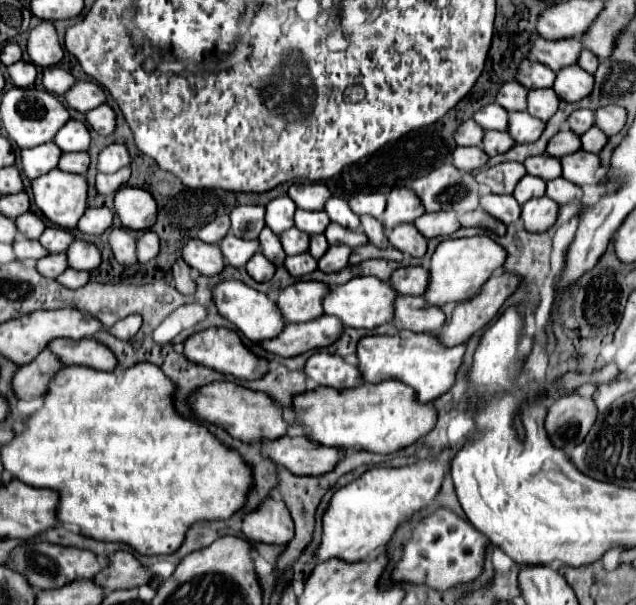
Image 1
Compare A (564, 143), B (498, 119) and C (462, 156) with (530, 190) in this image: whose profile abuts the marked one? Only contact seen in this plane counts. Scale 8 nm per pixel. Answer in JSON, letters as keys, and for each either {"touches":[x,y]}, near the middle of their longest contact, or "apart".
{"A":"apart","B":"apart","C":"apart"}

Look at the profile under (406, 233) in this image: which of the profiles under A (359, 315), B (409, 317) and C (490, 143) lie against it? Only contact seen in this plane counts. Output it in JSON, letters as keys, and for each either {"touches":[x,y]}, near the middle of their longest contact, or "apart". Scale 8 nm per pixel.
{"A":"apart","B":"apart","C":"apart"}

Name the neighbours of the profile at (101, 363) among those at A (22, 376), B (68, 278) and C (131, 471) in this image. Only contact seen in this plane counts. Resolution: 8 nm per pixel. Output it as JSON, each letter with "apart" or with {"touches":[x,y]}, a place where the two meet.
{"A":{"touches":[57,355]},"B":"apart","C":{"touches":[90,367]}}

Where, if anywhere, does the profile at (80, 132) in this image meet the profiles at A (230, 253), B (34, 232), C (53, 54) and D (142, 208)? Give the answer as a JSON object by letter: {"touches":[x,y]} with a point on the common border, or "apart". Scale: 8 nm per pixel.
{"A":"apart","B":"apart","C":"apart","D":"apart"}

